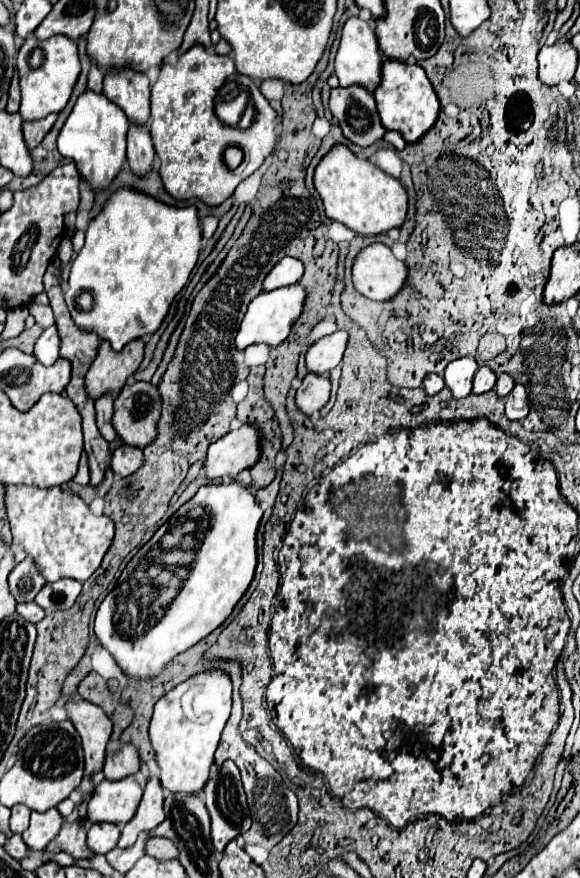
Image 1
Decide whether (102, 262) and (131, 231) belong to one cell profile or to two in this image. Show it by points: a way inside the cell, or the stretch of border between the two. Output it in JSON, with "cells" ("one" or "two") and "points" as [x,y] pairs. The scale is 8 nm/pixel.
{"cells":"one","points":[[111,245]]}

